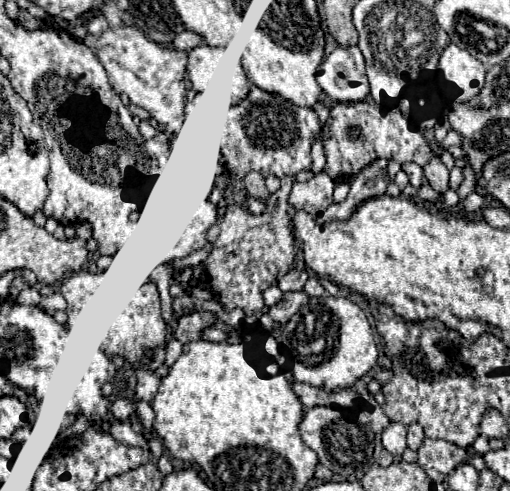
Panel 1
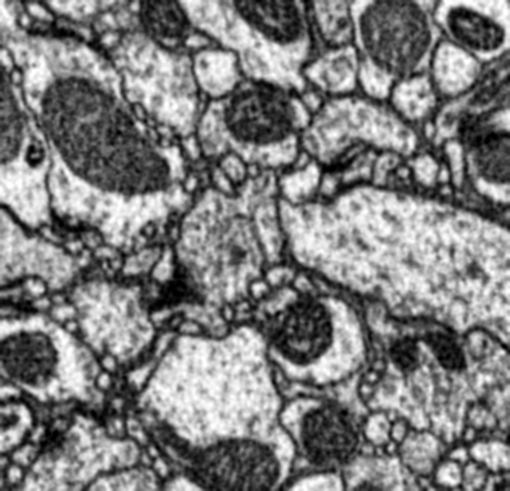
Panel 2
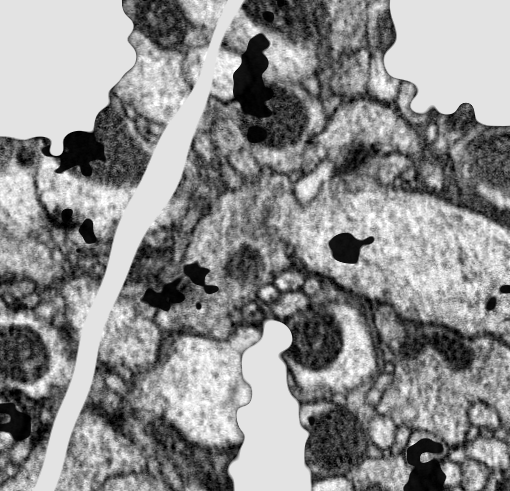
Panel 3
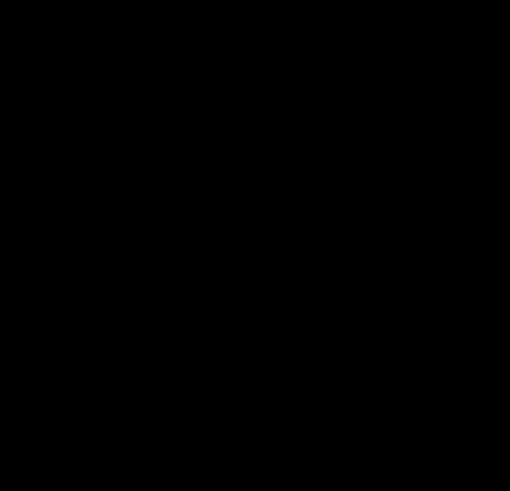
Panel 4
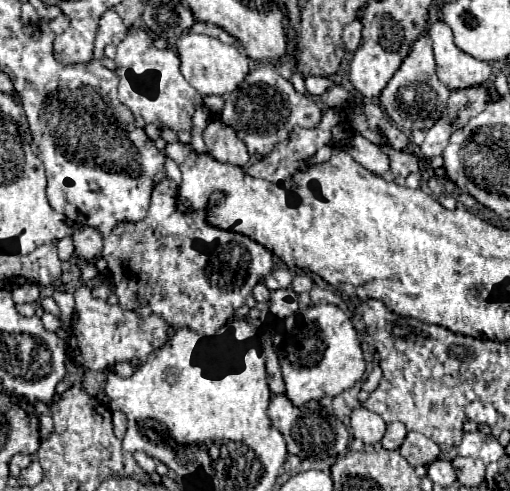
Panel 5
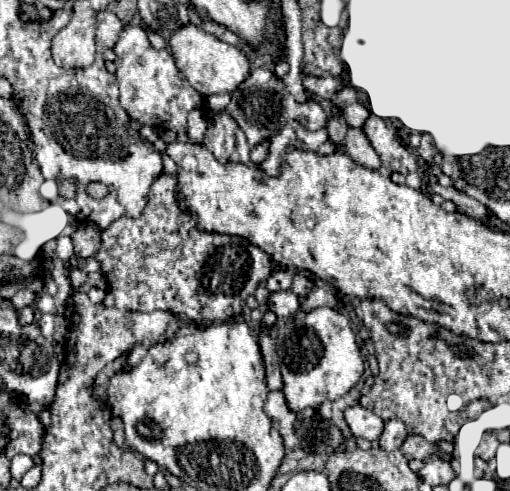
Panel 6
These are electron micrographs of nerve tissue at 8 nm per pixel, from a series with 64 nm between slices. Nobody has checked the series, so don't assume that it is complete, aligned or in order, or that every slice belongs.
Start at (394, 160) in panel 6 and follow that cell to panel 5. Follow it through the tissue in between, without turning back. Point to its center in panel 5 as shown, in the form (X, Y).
(402, 163)

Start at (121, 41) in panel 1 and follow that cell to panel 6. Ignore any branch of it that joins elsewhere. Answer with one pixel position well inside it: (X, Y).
(152, 90)

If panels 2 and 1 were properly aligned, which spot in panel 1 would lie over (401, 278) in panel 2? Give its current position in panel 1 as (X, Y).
(410, 283)

